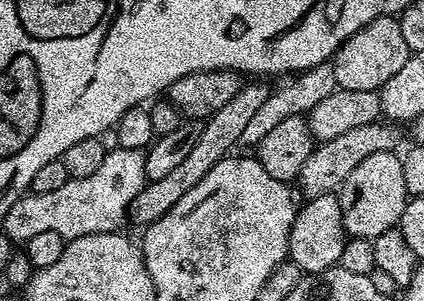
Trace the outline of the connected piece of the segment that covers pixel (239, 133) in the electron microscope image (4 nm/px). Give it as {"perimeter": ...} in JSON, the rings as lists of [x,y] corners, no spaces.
{"perimeter":[[[251,79],[240,84],[237,95],[233,95],[233,99],[229,99],[229,103],[225,103],[225,107],[221,107],[221,111],[217,111],[212,117],[206,118],[202,122],[199,134],[197,135],[197,143],[193,143],[193,151],[189,151],[189,155],[182,163],[178,165],[169,175],[156,181],[148,181],[143,186],[143,190],[137,195],[137,199],[133,199],[129,210],[130,220],[136,221],[139,227],[152,225],[157,219],[161,219],[161,215],[165,215],[165,211],[169,211],[169,207],[173,207],[173,203],[177,203],[177,199],[181,199],[181,195],[185,195],[185,191],[189,191],[192,187],[197,187],[197,183],[201,183],[201,179],[205,179],[205,175],[209,175],[209,171],[213,171],[213,167],[222,157],[228,156],[232,152],[231,149],[236,144],[242,142],[245,135],[245,126],[253,119],[253,114],[262,107],[265,99],[269,99],[269,95],[273,91],[272,86],[263,79]]]}

